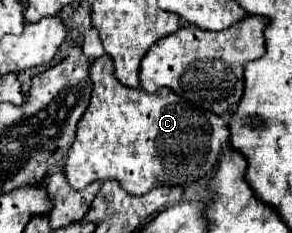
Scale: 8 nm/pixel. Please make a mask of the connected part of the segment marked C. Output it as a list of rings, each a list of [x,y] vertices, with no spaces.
[[[102,56],[92,62],[92,100],[80,118],[76,140],[68,150],[64,174],[72,188],[82,190],[92,182],[118,180],[134,196],[156,186],[188,186],[206,176],[228,140],[228,124],[214,112],[184,108],[172,90],[146,94],[142,88],[126,88],[114,78],[114,62]]]

